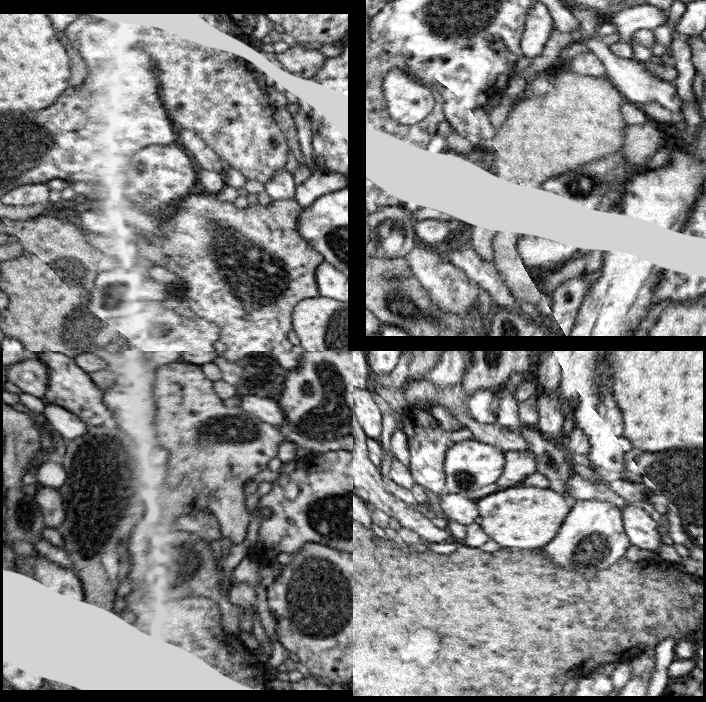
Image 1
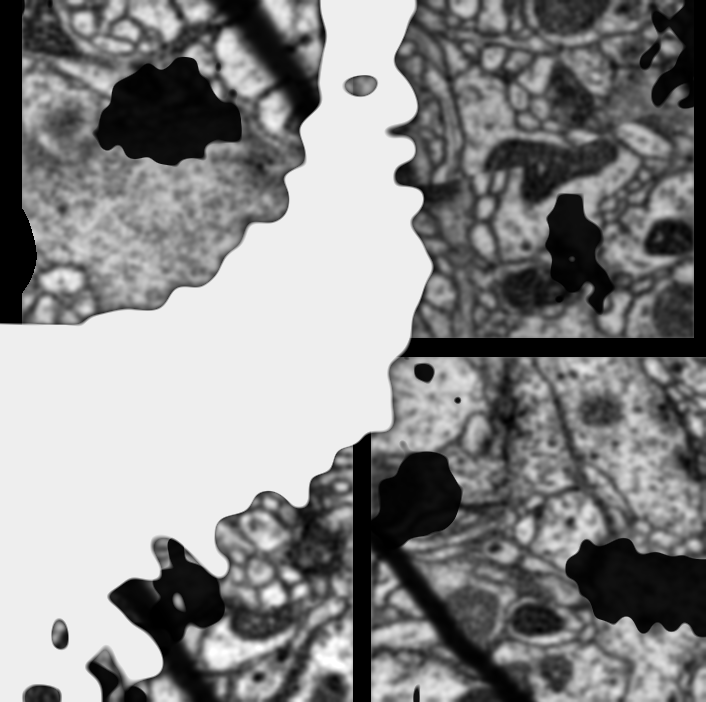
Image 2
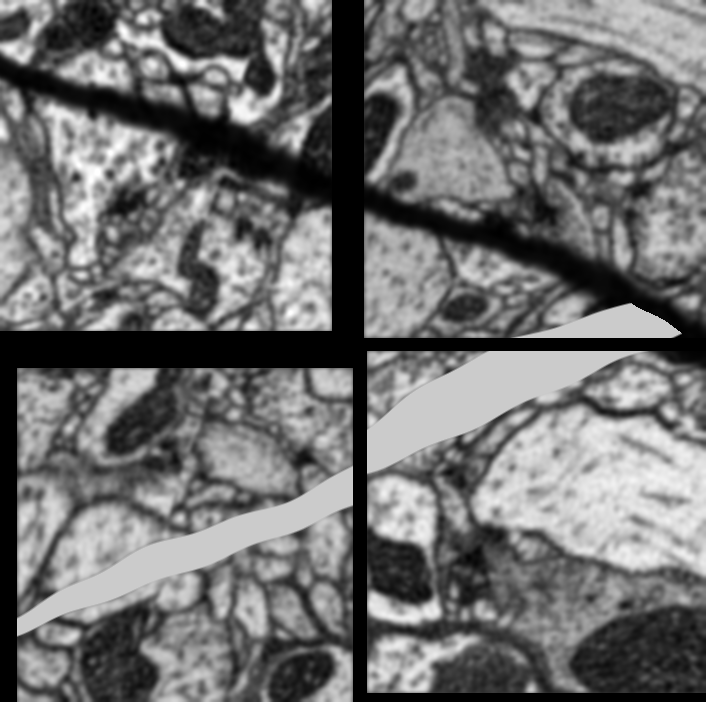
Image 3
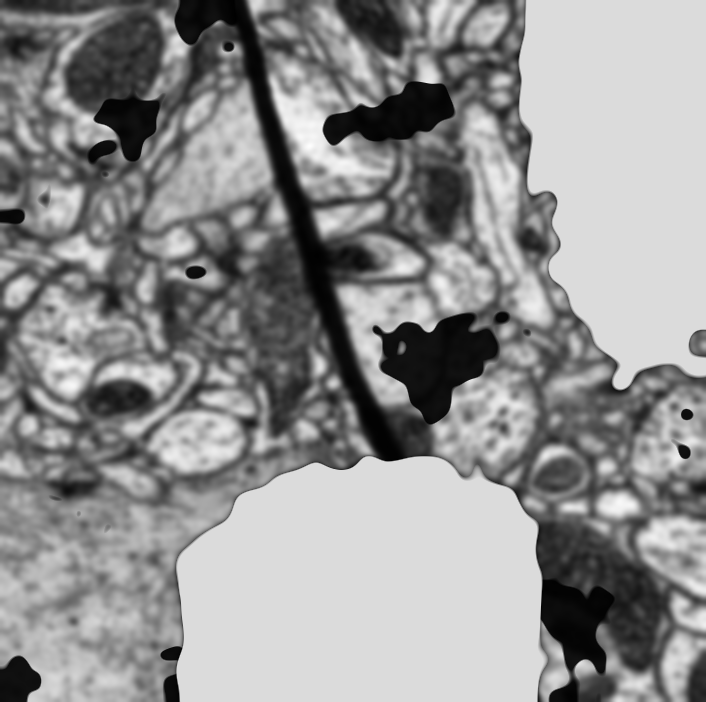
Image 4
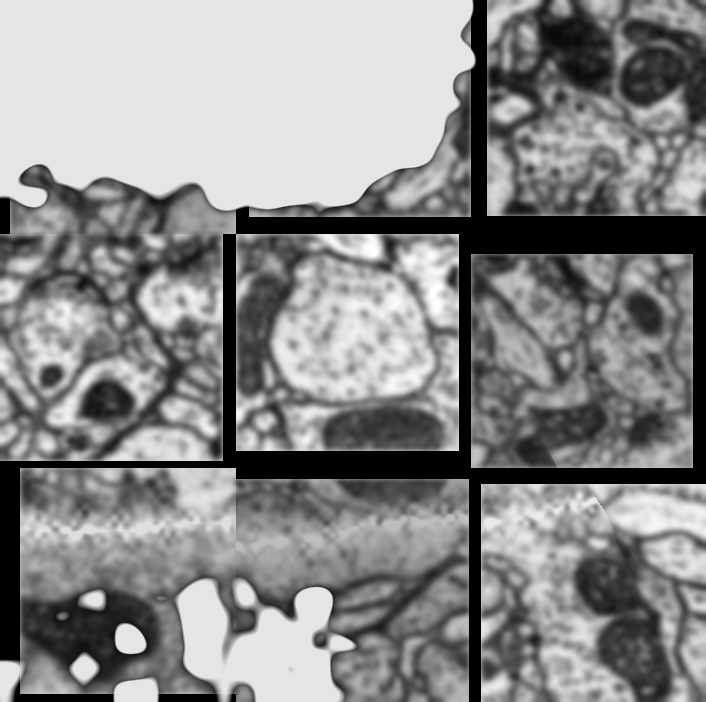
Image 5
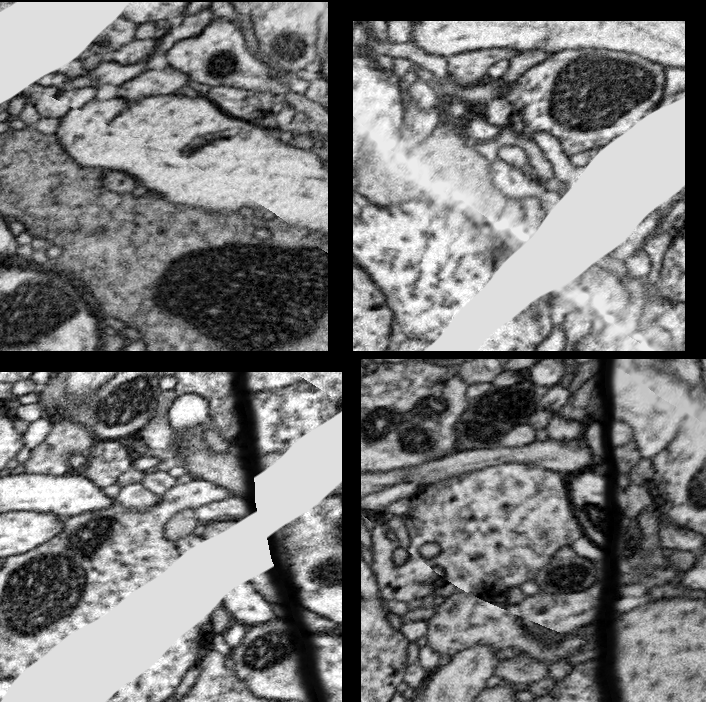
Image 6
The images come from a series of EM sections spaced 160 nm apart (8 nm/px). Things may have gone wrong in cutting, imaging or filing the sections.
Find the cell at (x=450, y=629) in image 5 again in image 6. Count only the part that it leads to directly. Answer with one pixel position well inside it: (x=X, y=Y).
(x=239, y=599)

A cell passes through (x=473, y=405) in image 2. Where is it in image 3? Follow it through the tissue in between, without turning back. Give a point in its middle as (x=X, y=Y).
(x=372, y=283)

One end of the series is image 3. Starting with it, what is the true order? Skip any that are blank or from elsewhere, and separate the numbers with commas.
3, 6, 5, 4, 1, 2

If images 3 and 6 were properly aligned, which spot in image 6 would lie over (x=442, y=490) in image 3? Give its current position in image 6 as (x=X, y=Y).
(x=13, y=132)

